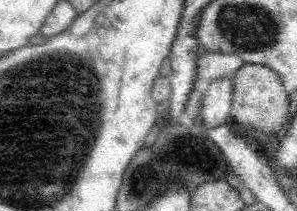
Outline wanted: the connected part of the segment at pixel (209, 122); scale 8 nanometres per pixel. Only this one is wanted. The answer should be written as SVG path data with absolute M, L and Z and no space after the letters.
M234 75L216 78L209 82L201 107L202 124L205 128L213 128L230 122L231 102L233 99Z

